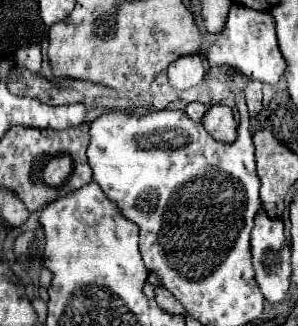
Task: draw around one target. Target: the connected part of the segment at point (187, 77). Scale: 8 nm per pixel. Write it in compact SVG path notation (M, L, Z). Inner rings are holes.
M186 55L174 61L168 67L170 83L176 89L190 89L200 83L200 77L204 75L204 67L200 63L200 55Z

